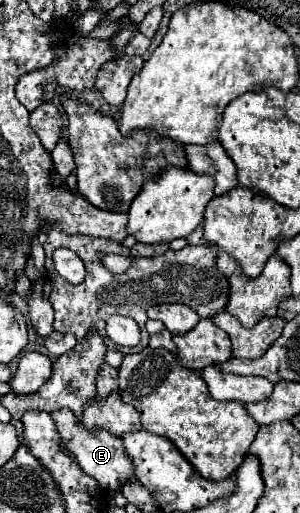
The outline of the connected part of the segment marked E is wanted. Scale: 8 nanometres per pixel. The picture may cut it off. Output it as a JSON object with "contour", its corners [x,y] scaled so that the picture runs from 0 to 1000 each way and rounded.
{"contour":[[[223,797],[177,801],[170,817],[203,848],[203,864],[250,887],[257,906],[290,926],[303,926],[330,938],[330,949],[343,957],[390,957],[403,949],[403,938],[417,938],[443,926],[443,903],[437,903],[437,895],[423,895],[423,883],[417,883],[397,852],[363,848],[363,840],[283,840],[283,832],[270,832],[263,817]]]}

